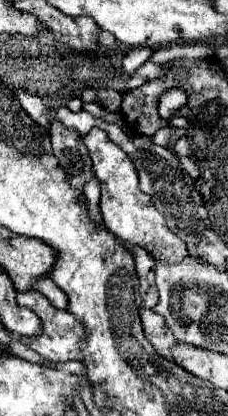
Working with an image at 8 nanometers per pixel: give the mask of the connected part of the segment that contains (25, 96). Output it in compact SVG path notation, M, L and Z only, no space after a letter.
M17 91L17 99L21 101L23 109L29 113L29 117L33 121L37 121L39 125L43 125L45 129L49 127L49 119L47 119L47 109L41 101L41 97L33 95L33 93L23 93L23 91Z

